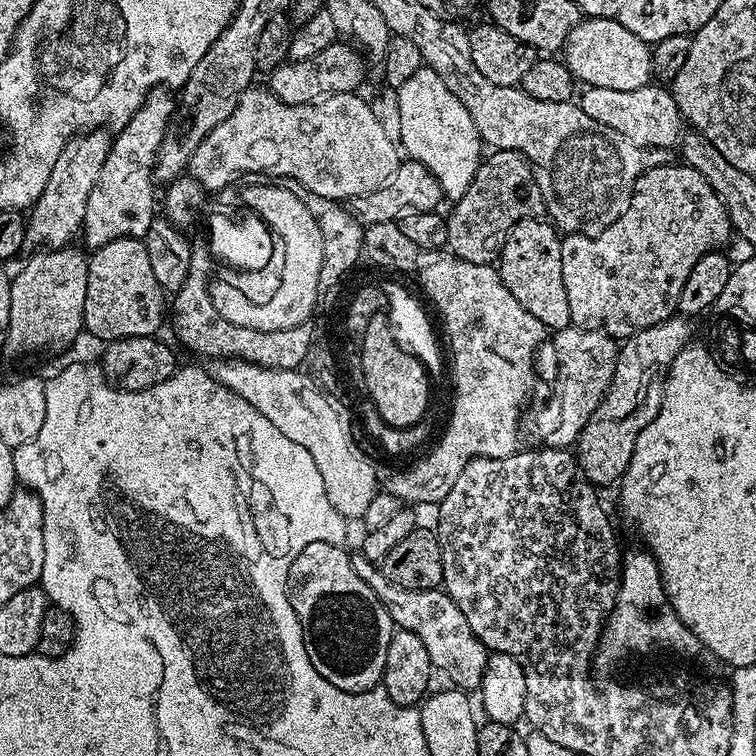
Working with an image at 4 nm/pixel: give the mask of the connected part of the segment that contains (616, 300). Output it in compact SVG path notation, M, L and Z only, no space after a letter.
M683 162L646 169L638 182L634 182L626 214L614 226L606 226L597 236L568 234L562 239L562 282L566 282L566 299L570 302L571 327L627 338L669 320L676 312L678 294L682 294L682 286L686 286L686 278L690 278L690 270L694 270L698 258L723 249L731 236L734 229L726 206L698 170Z

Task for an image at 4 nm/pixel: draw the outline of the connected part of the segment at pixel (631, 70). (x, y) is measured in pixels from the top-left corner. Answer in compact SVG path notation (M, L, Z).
M589 16L581 18L570 30L562 49L562 59L572 75L581 85L593 88L594 86L606 86L606 90L638 90L638 86L646 86L652 79L652 48L638 34L630 34L626 26L614 22L610 18L601 16Z

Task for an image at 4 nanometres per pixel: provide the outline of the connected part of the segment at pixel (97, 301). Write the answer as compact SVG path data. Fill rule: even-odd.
M127 236L114 242L106 242L106 246L95 249L88 256L88 273L86 274L86 306L84 307L84 332L97 336L103 342L121 340L122 338L138 338L139 336L156 336L159 328L166 324L166 293L158 286L158 278L154 278L154 269L150 266L150 254L146 254L143 239Z

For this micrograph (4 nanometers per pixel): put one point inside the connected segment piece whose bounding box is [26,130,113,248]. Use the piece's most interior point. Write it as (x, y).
(58, 215)

